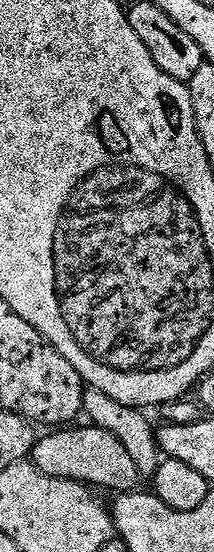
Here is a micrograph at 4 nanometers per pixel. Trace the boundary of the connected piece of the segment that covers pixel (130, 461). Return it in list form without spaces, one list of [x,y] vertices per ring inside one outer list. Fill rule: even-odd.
[[[62,426],[57,430],[47,431],[50,432],[47,436],[39,435],[34,441],[33,464],[52,478],[76,480],[83,486],[93,486],[95,489],[107,488],[110,494],[125,494],[135,491],[139,487],[138,480],[140,481],[138,461],[132,458],[132,454],[128,454],[122,439],[116,434],[112,434],[106,428],[95,428],[93,426],[85,426],[86,428],[78,427]]]

